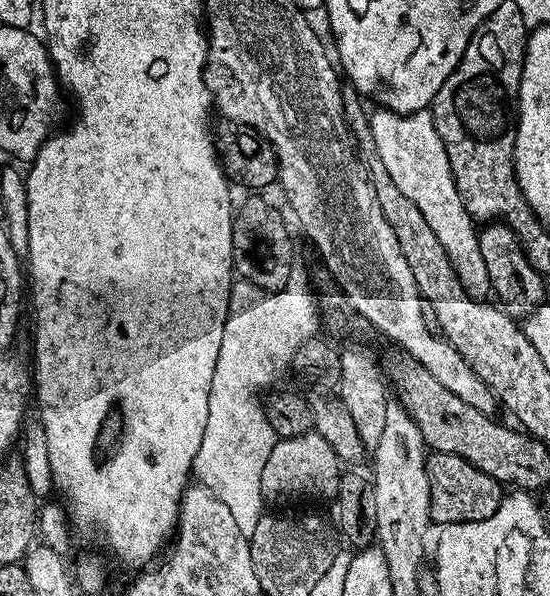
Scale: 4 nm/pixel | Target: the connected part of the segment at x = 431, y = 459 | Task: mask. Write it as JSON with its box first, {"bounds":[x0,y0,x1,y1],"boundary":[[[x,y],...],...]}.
{"bounds":[427,451,505,525],"boundary":[[[436,451],[428,454],[427,476],[431,490],[431,518],[439,525],[485,521],[497,513],[505,494],[501,484],[489,477],[489,473],[481,473],[481,469],[453,453]]]}

